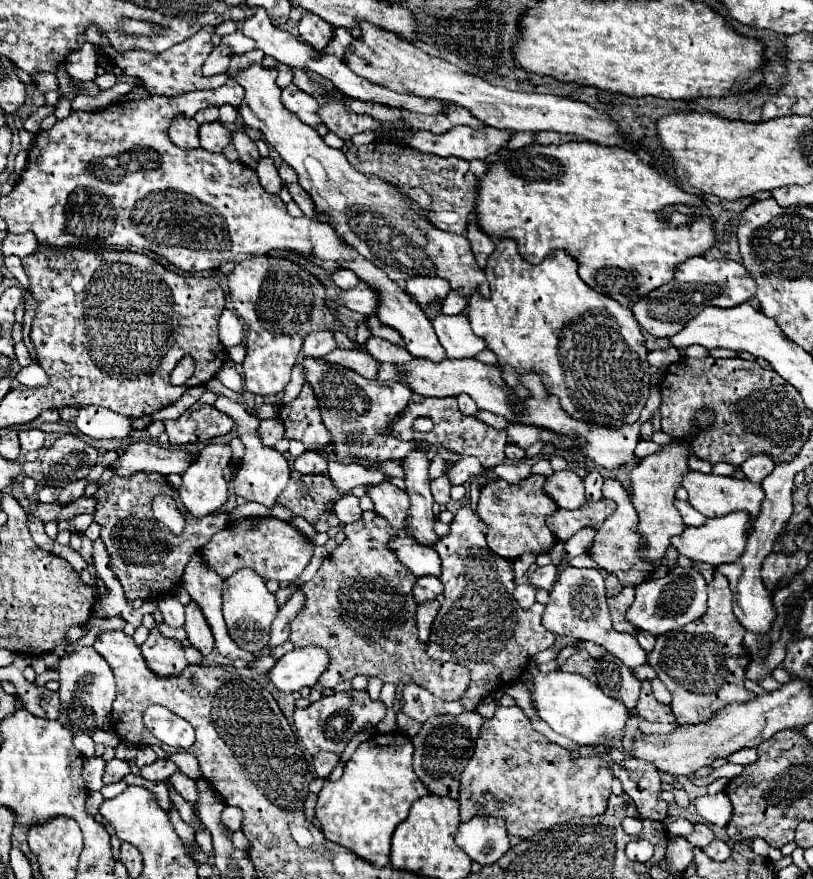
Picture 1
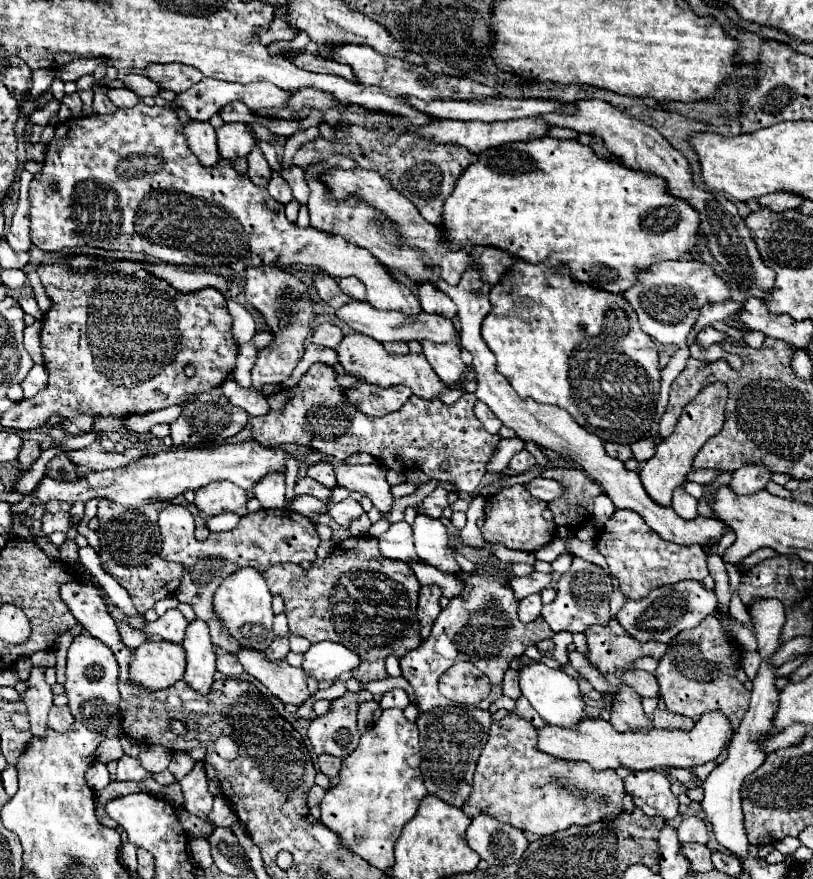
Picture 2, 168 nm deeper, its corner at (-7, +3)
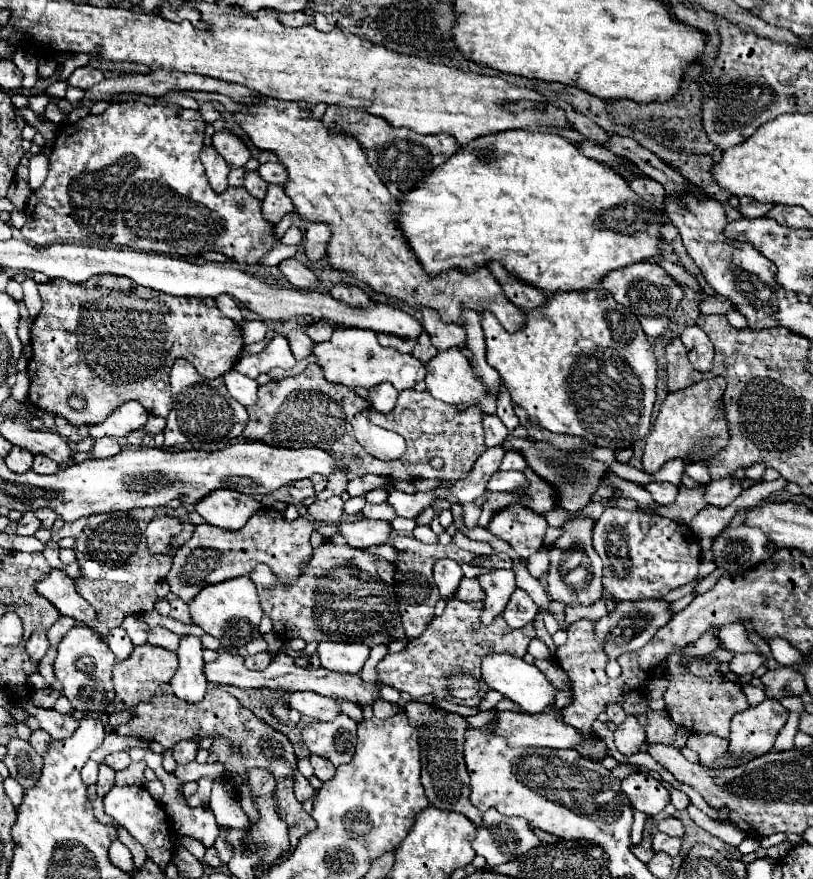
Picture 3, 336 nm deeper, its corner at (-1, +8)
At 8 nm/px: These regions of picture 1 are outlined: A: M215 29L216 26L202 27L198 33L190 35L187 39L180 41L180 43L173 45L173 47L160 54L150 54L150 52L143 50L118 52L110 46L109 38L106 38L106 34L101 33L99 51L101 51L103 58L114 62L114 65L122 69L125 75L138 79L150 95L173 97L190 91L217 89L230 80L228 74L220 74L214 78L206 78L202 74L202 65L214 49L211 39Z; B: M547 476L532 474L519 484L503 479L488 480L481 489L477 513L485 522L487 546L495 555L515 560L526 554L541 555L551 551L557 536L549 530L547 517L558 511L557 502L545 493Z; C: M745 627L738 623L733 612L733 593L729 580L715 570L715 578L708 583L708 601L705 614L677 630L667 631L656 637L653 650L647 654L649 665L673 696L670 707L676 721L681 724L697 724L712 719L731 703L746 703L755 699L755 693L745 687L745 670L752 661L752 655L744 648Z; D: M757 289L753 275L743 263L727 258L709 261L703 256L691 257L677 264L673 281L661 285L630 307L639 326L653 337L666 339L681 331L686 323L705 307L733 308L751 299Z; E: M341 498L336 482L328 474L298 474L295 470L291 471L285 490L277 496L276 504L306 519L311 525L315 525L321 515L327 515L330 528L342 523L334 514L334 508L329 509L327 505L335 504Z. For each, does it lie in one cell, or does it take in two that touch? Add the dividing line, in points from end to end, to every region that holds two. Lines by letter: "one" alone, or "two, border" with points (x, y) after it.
A: one
B: one
C: one
D: one
E: one

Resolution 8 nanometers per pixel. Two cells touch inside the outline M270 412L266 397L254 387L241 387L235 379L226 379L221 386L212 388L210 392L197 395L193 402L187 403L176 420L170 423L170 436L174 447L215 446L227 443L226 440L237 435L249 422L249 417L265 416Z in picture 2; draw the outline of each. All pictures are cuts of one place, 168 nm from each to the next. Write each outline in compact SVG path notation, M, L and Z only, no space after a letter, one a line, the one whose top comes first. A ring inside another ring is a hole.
M226 379L221 385L221 391L231 404L244 409L249 417L265 416L270 412L266 397L257 388L241 387L235 379Z
M221 386L210 392L197 395L193 402L187 403L176 420L170 423L170 436L174 447L215 446L227 443L226 440L237 435L249 422L244 409L234 406L221 391Z

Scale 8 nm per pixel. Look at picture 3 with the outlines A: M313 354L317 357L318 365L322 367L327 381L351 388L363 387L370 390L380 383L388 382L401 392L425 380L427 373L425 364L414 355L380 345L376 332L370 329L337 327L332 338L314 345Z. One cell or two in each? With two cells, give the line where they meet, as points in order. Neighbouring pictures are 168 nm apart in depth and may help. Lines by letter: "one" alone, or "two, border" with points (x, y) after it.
A: one

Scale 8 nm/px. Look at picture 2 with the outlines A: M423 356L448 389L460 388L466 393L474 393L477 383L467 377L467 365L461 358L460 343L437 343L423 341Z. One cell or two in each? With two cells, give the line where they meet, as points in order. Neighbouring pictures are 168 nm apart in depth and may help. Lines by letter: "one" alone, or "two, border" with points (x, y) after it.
A: one

